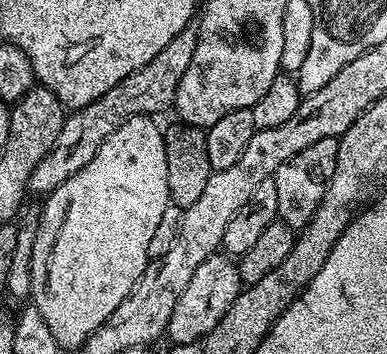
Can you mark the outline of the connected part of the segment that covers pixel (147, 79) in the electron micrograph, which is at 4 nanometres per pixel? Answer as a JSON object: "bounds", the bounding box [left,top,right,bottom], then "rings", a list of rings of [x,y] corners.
{"bounds":[29,23,197,195],"rings":[[[190,23],[183,31],[179,31],[179,35],[175,35],[175,39],[171,39],[171,43],[167,43],[167,47],[163,47],[163,51],[159,51],[159,55],[155,55],[155,59],[151,59],[151,63],[127,75],[127,79],[115,83],[115,87],[111,87],[107,95],[99,95],[95,103],[87,103],[87,107],[72,110],[65,118],[63,131],[59,131],[59,139],[55,139],[55,147],[51,147],[43,163],[39,163],[39,167],[35,167],[31,173],[29,193],[48,195],[56,191],[64,181],[71,179],[71,175],[91,163],[99,147],[116,129],[123,127],[127,119],[158,115],[165,108],[170,108],[179,87],[179,79],[183,79],[190,66],[197,42],[197,25]]]}

